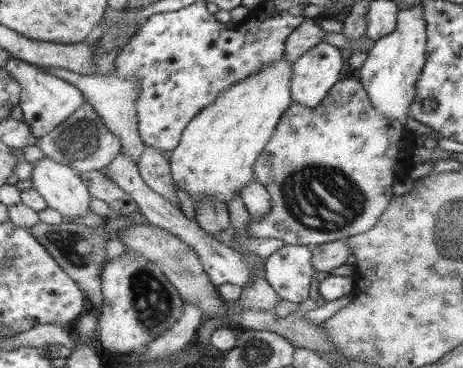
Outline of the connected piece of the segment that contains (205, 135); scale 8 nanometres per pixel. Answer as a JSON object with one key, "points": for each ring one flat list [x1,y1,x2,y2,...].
{"points":[[286,58,281,59,259,73,251,75,242,83,231,87,219,101,209,105,187,127,182,145,173,151,171,166,175,183,195,199,196,207,198,207,198,201,203,201,205,197,213,197,215,201,222,203,232,203,239,193,243,193,257,179,256,164,272,141,281,119,294,103,293,75,294,63]]}

